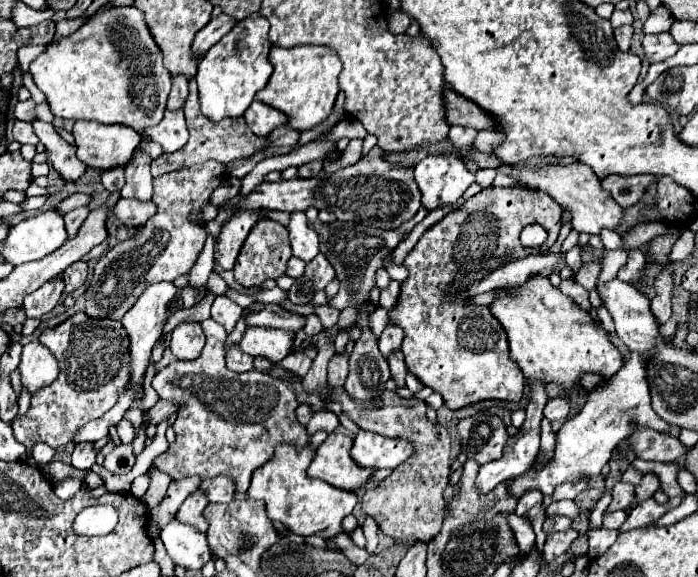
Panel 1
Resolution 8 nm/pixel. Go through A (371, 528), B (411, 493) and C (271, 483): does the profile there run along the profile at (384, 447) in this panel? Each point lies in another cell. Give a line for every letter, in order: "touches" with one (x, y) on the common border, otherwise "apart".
A: apart
B: touches (393, 438)
C: apart

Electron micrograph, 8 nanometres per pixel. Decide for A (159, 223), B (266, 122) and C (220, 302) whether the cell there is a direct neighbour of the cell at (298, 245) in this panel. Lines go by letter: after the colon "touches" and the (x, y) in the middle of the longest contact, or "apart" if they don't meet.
A: apart
B: apart
C: apart

